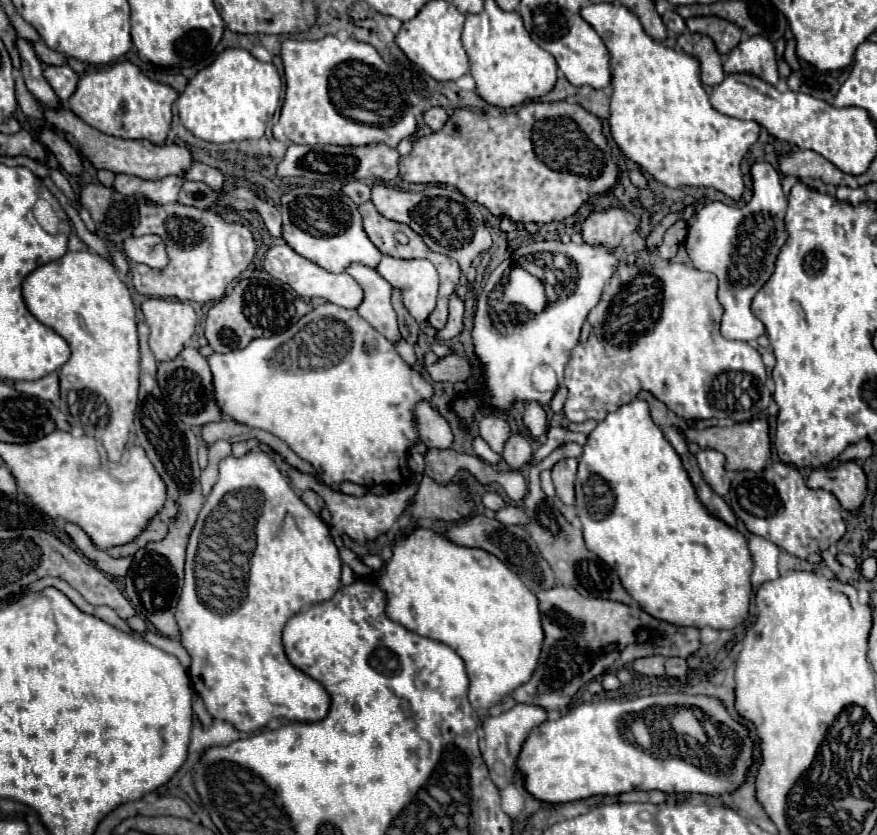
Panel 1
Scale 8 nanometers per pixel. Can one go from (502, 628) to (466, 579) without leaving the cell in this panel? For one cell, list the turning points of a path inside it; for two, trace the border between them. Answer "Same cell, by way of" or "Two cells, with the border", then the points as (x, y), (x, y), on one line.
Same cell, by way of (487, 614)

